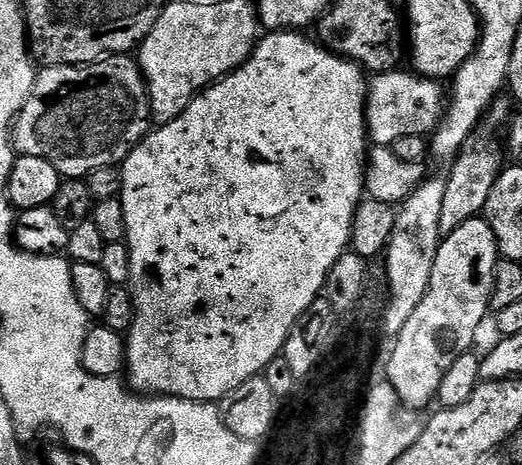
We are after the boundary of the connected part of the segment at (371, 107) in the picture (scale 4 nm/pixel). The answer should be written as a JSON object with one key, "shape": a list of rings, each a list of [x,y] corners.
{"shape":[[[394,68],[386,73],[374,73],[368,78],[367,81],[367,92],[365,94],[365,127],[367,130],[367,137],[373,145],[388,145],[390,147],[396,146],[398,143],[397,137],[425,137],[428,138],[430,135],[436,133],[438,125],[441,124],[441,119],[445,115],[447,108],[447,93],[443,88],[441,90],[442,82],[432,77],[423,77],[418,75],[416,72],[408,71],[409,73],[400,73],[400,68]]]}

